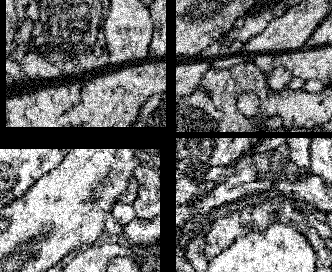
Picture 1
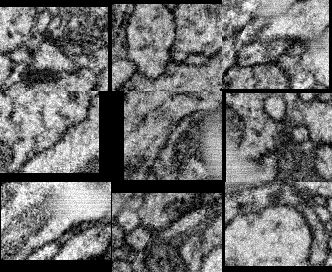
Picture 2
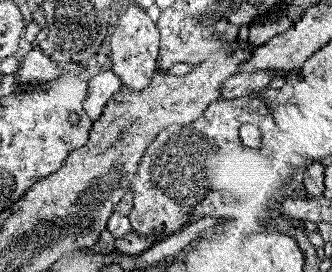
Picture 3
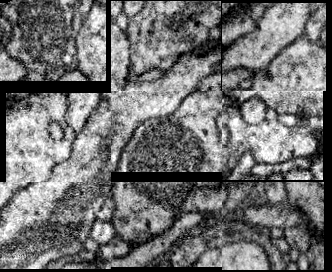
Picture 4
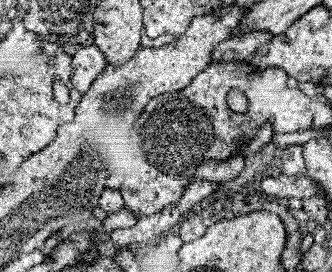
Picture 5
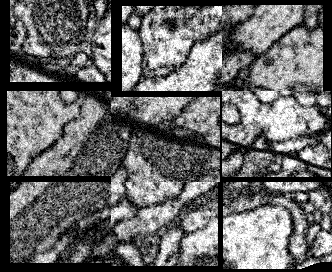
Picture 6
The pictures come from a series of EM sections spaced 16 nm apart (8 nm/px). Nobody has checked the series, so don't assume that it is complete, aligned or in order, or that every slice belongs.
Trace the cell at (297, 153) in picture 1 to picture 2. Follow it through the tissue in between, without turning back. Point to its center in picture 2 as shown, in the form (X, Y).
(325, 156)

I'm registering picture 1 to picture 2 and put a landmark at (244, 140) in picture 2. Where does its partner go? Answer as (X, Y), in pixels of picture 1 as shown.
(220, 147)

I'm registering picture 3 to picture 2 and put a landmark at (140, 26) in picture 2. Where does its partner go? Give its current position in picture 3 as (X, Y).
(125, 38)

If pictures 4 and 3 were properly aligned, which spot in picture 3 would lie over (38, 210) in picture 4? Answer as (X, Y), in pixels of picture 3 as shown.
(57, 201)

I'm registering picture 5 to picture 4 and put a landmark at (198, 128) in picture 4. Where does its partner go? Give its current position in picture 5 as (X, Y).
(209, 104)

